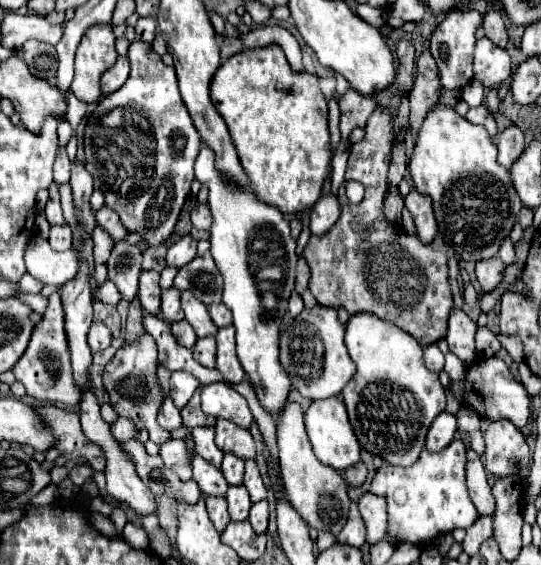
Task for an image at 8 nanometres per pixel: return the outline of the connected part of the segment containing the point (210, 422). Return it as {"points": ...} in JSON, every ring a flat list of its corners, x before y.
{"points":[[198,388,196,394,190,398,190,402,182,408,182,418,184,418,184,426,186,426,186,428,214,426,214,424,216,424,216,418,204,414,202,408,200,408,200,388]]}

